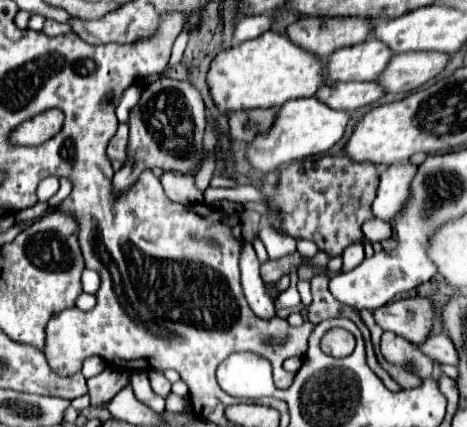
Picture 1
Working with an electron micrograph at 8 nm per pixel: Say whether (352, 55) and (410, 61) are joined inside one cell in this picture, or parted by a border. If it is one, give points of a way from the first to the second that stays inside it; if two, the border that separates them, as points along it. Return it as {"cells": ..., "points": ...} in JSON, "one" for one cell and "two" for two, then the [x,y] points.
{"cells":"two","points":[[376,81],[376,79],[381,75],[381,72],[384,72],[385,66],[387,66],[387,64],[393,59],[394,55]]}

